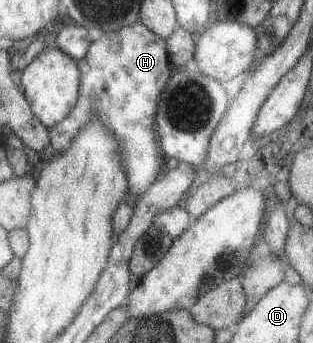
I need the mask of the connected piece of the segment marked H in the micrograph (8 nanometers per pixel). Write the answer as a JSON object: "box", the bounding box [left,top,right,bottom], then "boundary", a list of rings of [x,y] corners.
{"box":[49,21,174,200],"boundary":[[[139,21],[132,23],[128,27],[122,27],[118,31],[106,31],[99,40],[93,41],[86,52],[86,55],[77,61],[80,70],[80,87],[76,105],[72,107],[72,111],[68,117],[54,125],[49,129],[50,150],[53,152],[62,151],[70,145],[70,141],[74,139],[74,135],[80,131],[80,127],[84,123],[90,121],[90,117],[98,117],[100,123],[114,135],[120,139],[120,155],[124,155],[124,167],[128,169],[126,173],[130,173],[128,180],[128,197],[132,200],[138,197],[139,190],[149,183],[150,177],[160,171],[162,160],[166,160],[162,156],[158,138],[154,131],[154,117],[158,111],[158,102],[160,94],[165,90],[168,79],[174,72],[164,39],[154,35],[152,31],[146,29]]]}

